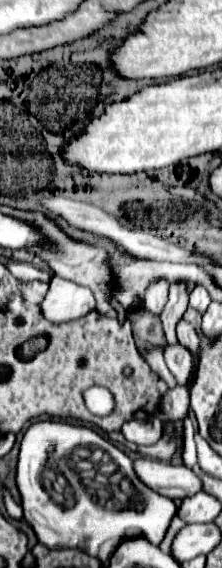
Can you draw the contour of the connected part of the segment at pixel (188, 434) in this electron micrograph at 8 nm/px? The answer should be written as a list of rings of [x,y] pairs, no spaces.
[[[190,417],[184,419],[184,433],[182,433],[182,463],[192,469],[196,465],[196,445],[194,445],[194,427]]]

